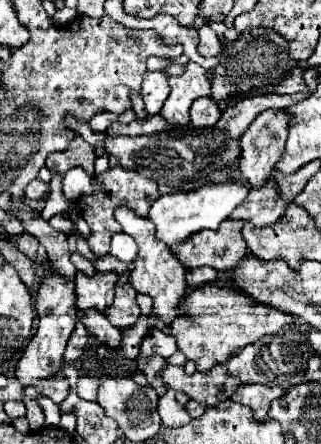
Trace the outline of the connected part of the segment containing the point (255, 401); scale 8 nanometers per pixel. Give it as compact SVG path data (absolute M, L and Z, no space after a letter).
M242 385L232 393L232 401L248 405L254 411L256 421L264 421L274 399L280 399L284 389L280 387L266 387L266 385Z

